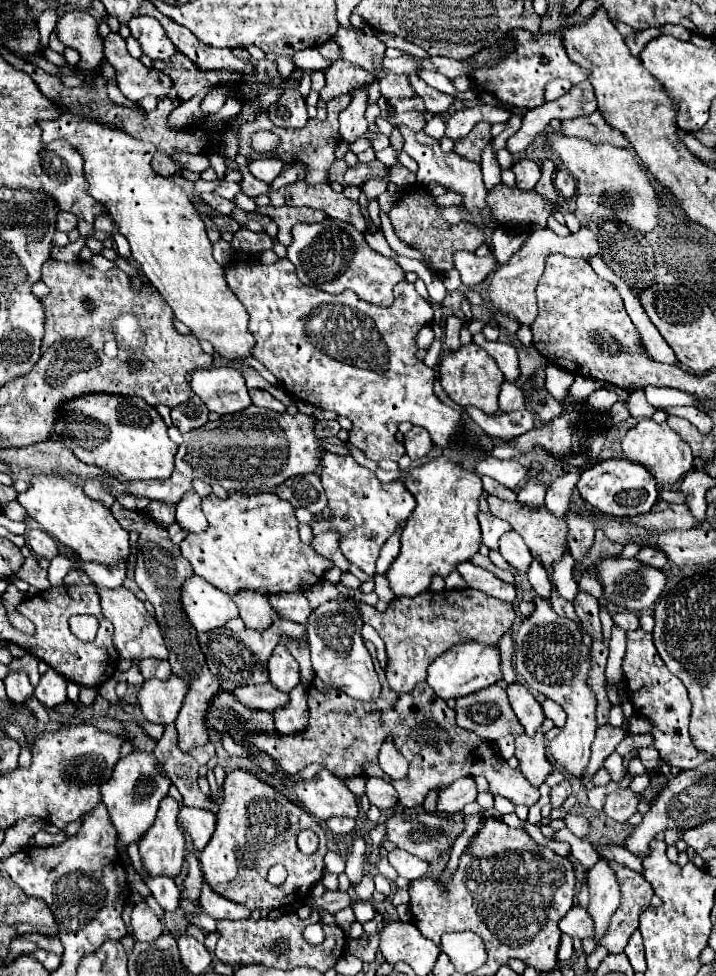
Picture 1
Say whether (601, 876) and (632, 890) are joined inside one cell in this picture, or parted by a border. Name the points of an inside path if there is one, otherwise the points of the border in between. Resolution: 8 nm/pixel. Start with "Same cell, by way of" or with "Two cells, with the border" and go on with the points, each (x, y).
Two cells, with the border (598, 942), (600, 938), (603, 938), (603, 935), (606, 935), (611, 917), (622, 903), (619, 880), (615, 870), (612, 870), (613, 861)

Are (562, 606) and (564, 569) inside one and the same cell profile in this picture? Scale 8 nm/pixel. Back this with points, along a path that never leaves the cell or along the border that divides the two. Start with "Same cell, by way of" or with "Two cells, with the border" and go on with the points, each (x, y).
Two cells, with the border (554, 584), (557, 586), (559, 593), (565, 599), (568, 599), (569, 601), (573, 602)

